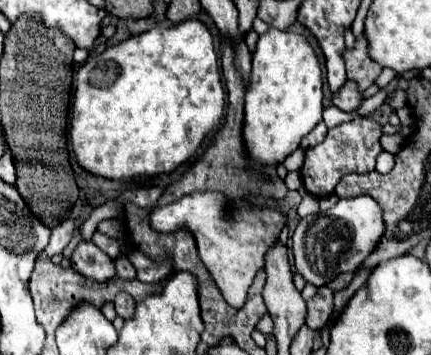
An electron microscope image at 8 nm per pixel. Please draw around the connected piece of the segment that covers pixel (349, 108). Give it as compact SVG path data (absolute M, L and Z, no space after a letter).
M347 81L345 87L337 95L333 95L333 105L339 107L341 111L345 111L345 113L357 111L363 101L365 101L365 97L357 89L357 83L351 83L351 81Z

